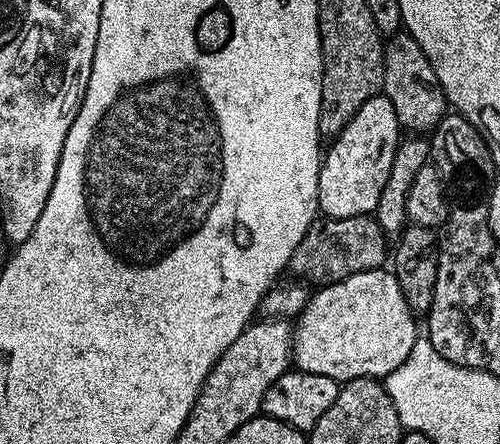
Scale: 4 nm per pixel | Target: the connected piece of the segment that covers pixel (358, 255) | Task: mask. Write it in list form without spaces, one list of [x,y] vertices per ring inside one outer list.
[[[321,216],[306,231],[302,243],[292,256],[291,272],[305,282],[331,283],[341,281],[350,275],[358,275],[362,271],[379,269],[385,264],[390,253],[389,238],[382,231],[380,222],[375,216],[367,217],[326,217]]]

